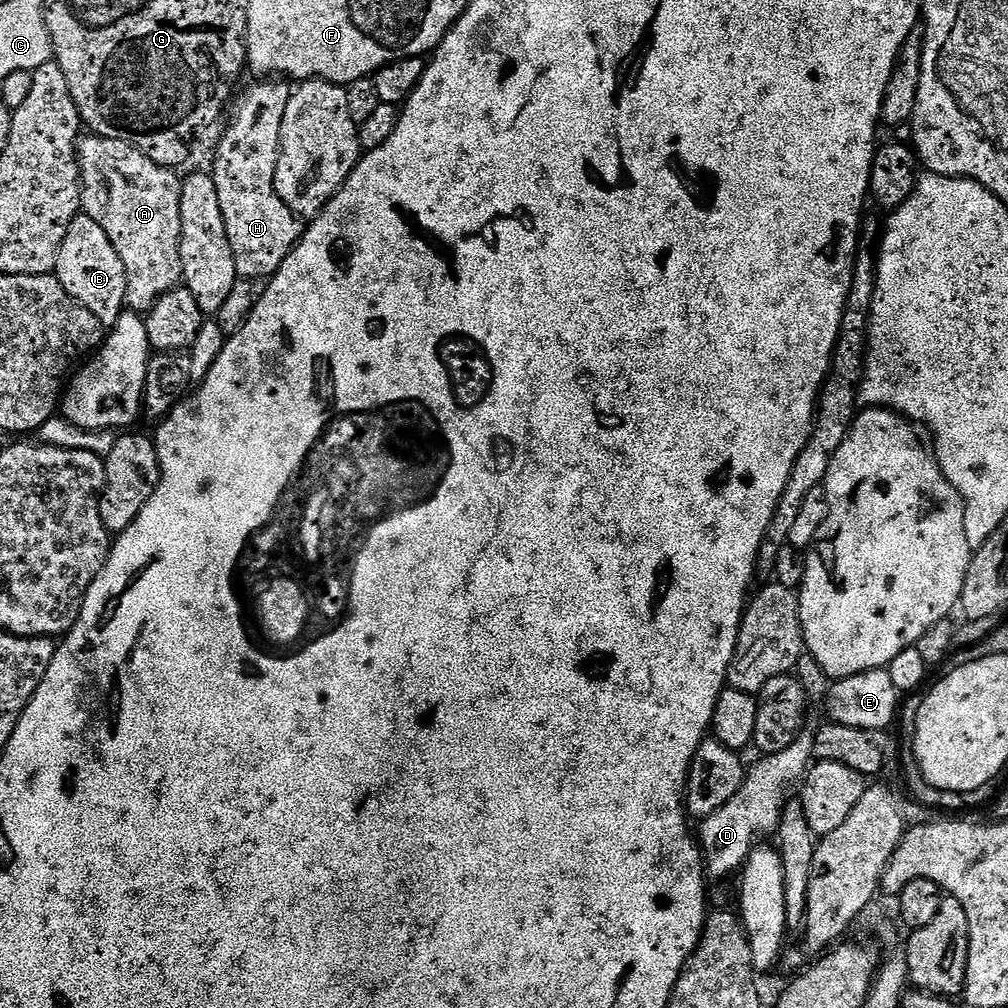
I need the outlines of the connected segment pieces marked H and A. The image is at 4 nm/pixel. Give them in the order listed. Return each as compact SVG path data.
M256 82L241 98L240 105L216 148L216 161L210 167L212 181L218 190L218 216L224 219L222 227L230 242L237 277L249 282L264 282L275 276L282 262L286 262L286 258L295 250L302 235L301 221L285 206L282 198L278 198L274 186L276 163L280 157L282 118L293 94L293 89L287 86L289 87L284 82Z
M95 134L89 135L87 138L81 139L78 144L78 167L80 169L80 202L82 205L83 215L89 216L94 222L98 222L98 226L102 226L102 230L106 230L106 238L110 238L110 242L114 246L114 250L118 254L118 258L124 267L126 274L126 282L128 289L124 295L127 307L133 308L141 314L147 313L153 308L157 300L164 296L167 292L175 289L181 283L184 271L182 270L182 258L180 257L180 235L182 234L182 218L180 217L180 186L181 177L177 175L171 168L163 168L154 162L150 162L150 158L146 158L146 154L142 154L142 150L138 150L134 146L130 146L126 142L118 142L117 140L106 140L103 136Z

